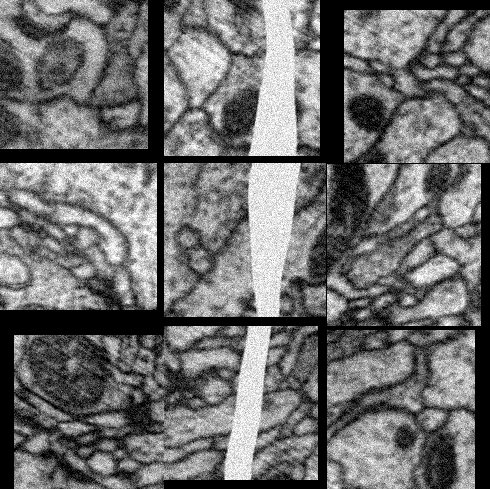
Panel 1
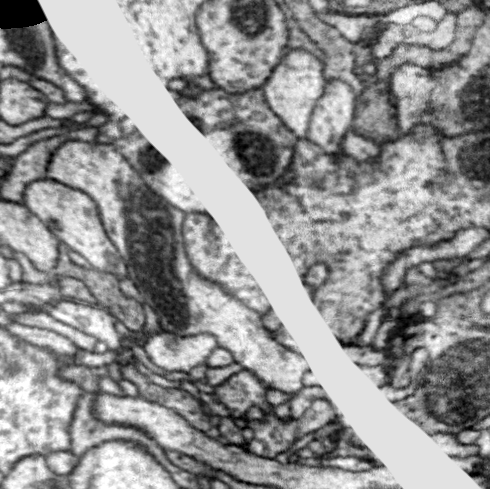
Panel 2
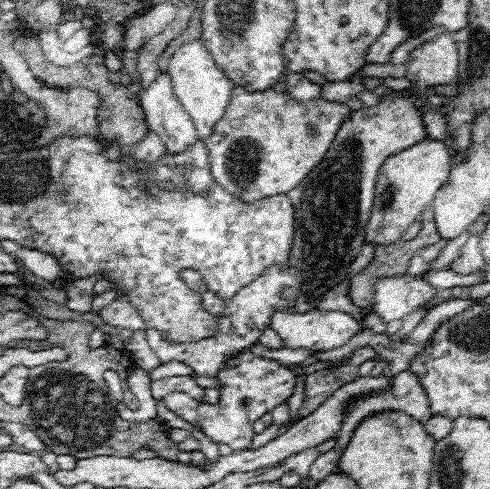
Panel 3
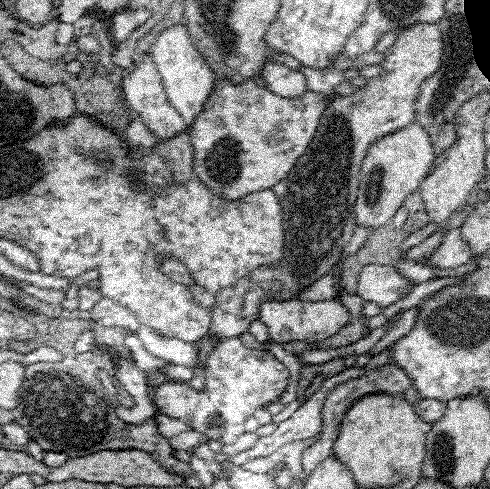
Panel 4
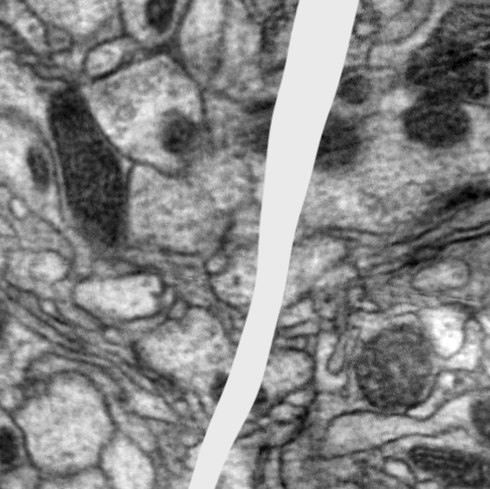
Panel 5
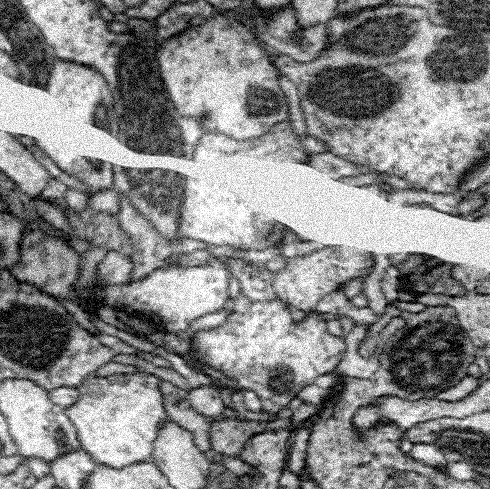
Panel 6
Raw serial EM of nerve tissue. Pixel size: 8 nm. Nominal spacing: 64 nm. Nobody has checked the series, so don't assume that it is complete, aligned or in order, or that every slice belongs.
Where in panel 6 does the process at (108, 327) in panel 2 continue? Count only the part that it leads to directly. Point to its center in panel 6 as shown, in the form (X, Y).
(112, 270)

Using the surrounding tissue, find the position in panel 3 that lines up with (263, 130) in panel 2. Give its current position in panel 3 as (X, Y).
(237, 134)

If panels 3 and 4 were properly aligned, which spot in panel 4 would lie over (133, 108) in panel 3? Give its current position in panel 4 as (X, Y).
(117, 104)

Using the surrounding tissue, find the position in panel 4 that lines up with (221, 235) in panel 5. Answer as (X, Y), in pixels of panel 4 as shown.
(193, 271)

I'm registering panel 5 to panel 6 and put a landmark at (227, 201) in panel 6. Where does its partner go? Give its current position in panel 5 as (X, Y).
(162, 207)

